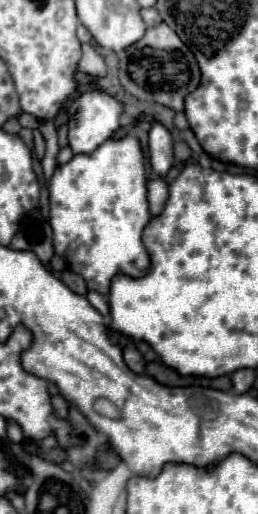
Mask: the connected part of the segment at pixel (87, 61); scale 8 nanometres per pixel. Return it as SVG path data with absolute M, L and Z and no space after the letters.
M83 44L83 56L77 64L77 70L91 74L91 76L105 76L105 72L107 72L103 56L91 44Z

